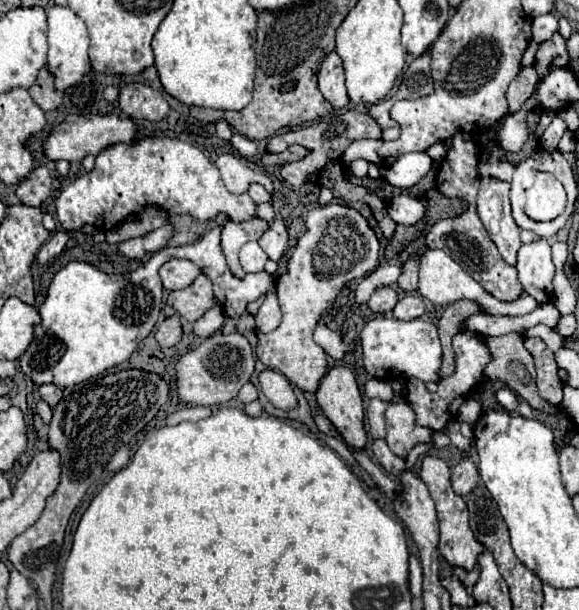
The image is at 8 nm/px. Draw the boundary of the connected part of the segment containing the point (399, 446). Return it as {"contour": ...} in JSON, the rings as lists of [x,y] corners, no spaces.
{"contour":[[[407,402],[387,408],[387,444],[395,456],[407,458],[411,448],[419,442],[431,442],[433,430],[413,424],[413,410]]]}

